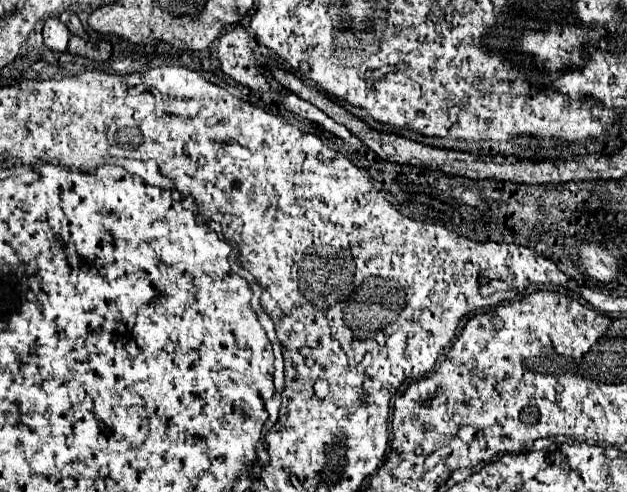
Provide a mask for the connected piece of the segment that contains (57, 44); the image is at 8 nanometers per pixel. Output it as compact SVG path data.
M56 17L48 19L46 25L44 25L42 35L44 35L46 47L50 47L52 51L56 51L56 53L66 53L68 51L70 31L66 29L66 25L60 19L56 19Z

